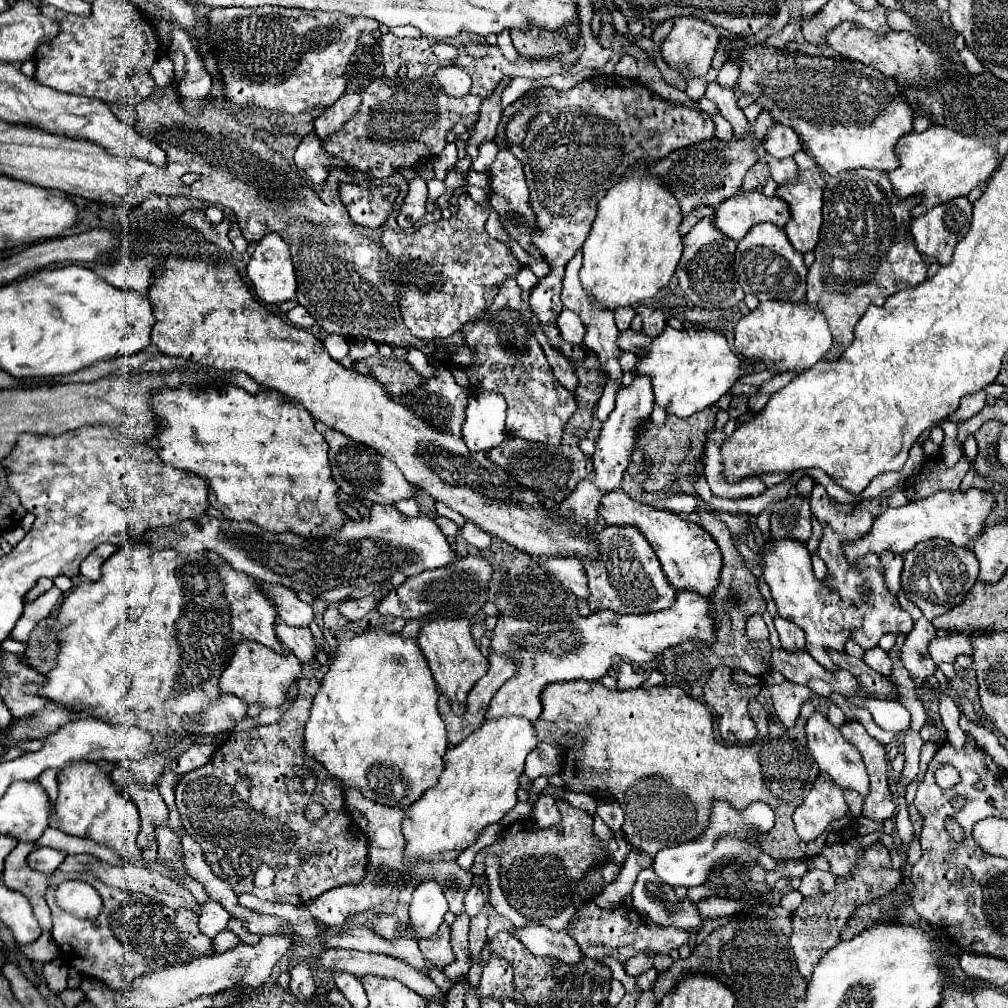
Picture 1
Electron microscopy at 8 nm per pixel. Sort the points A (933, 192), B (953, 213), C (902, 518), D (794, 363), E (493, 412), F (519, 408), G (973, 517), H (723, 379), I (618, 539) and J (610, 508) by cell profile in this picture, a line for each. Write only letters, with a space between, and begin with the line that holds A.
A
B
C G
D
E
F
H
I
J

